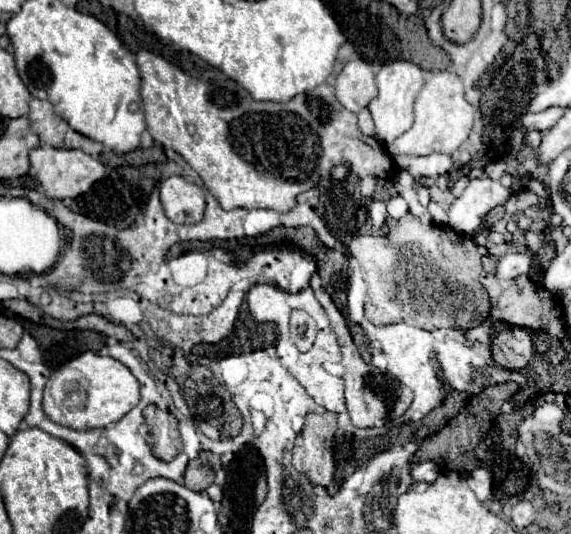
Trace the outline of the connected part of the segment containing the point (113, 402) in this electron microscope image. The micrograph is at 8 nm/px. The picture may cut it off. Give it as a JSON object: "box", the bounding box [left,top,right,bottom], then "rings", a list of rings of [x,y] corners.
{"box":[44,351,140,431],"rings":[[[86,351],[58,367],[44,389],[44,413],[58,425],[86,431],[106,427],[124,417],[140,401],[140,387],[126,365],[112,357]]]}

